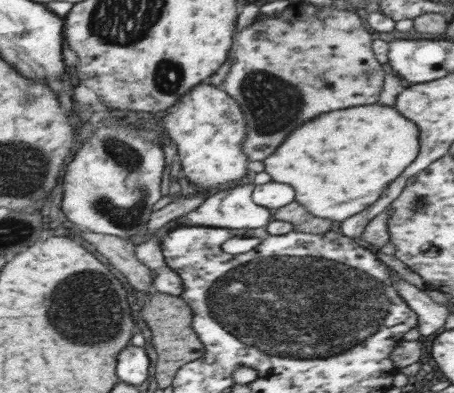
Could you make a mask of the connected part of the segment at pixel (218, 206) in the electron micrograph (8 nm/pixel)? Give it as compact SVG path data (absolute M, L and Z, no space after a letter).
M247 181L247 185L219 190L209 196L200 205L181 217L183 225L215 225L229 229L257 229L265 227L271 221L269 208L259 207L253 203L251 193L255 184Z

